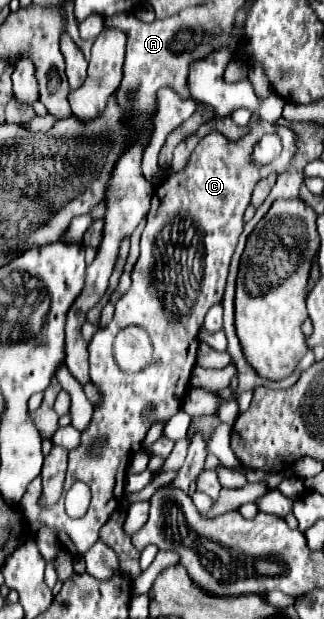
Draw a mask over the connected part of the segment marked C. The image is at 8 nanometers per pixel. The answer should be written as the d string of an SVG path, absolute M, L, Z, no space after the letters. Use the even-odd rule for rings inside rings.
M257 119L257 121L251 121L251 123L249 123L249 133L247 133L247 135L243 135L241 139L235 139L235 141L229 141L229 139L227 139L225 135L221 135L221 133L213 131L213 133L205 135L205 137L203 137L203 139L199 141L199 145L197 145L197 147L195 147L195 151L191 153L191 157L189 157L189 161L187 161L185 169L183 169L181 173L175 173L173 177L167 177L167 179L165 179L165 181L163 181L163 183L161 183L161 185L159 185L159 187L155 189L155 193L153 193L153 203L151 203L151 211L147 213L147 225L145 225L145 231L143 231L143 235L141 235L141 255L139 255L139 259L137 259L137 263L135 263L135 269L133 269L133 275L131 275L131 277L133 277L133 285L131 285L131 289L129 289L129 291L127 291L127 293L125 293L125 295L123 295L123 297L121 297L121 299L117 301L117 305L115 305L115 317L113 317L113 321L111 321L111 323L109 323L107 327L99 329L99 331L97 331L97 333L93 335L93 339L89 341L89 363L91 363L91 381L95 383L95 387L97 387L97 391L99 391L99 395L101 395L101 403L97 403L97 405L95 405L95 409L93 409L93 417L91 417L91 423L89 423L89 425L87 425L87 429L85 429L85 431L81 433L81 443L79 443L79 447L75 447L75 449L71 449L71 451L69 451L69 467L67 467L67 477L65 477L65 491L69 491L69 489L71 489L71 485L73 485L75 481L83 481L83 483L87 483L87 485L89 485L89 489L91 489L91 505L89 505L87 513L85 513L85 515L83 515L81 519L71 519L71 517L67 517L67 513L65 513L65 507L63 507L63 499L61 499L61 501L59 501L57 505L53 505L53 507L41 507L41 505L39 505L39 497L41 497L41 475L39 475L39 477L35 477L35 479L33 479L33 481L29 483L29 487L27 487L25 495L23 495L23 499L21 499L21 501L19 501L19 505L17 505L17 507L19 507L19 511L21 511L21 515L23 515L23 519L25 519L27 523L41 523L41 525L45 525L45 527L51 527L51 529L55 529L55 531L57 531L57 535L59 535L59 541L61 541L61 547L63 547L63 549L65 549L67 553L71 553L71 555L83 555L83 553L85 553L85 551L87 551L87 549L89 549L89 547L91 547L91 545L93 545L93 543L95 543L95 541L99 539L99 529L101 529L101 525L103 525L103 523L107 521L107 517L109 517L109 515L113 513L113 509L115 509L115 507L119 505L119 501L121 501L121 497L123 497L123 493L125 493L125 489L123 489L123 487L125 487L125 473L123 473L123 471L125 471L125 467L127 467L127 459L129 459L129 455L133 453L133 449L135 449L135 447L137 447L137 445L139 445L139 443L141 443L141 441L145 439L145 433L147 433L147 429L149 429L149 425L147 425L147 423L145 423L145 419L143 419L143 409L145 409L145 407L147 407L149 403L153 403L153 407L155 407L155 419L169 419L169 417L173 417L173 415L177 413L177 407L179 407L179 405L183 403L181 399L185 397L185 393L187 393L187 389L189 389L189 385L187 385L187 383L189 383L189 375L191 375L191 369L193 369L193 365L195 365L195 355L197 355L197 347L199 347L199 339L197 339L197 333L199 333L199 325L203 323L203 317L205 317L205 313L207 313L207 311L209 311L209 309L211 309L211 307L213 307L215 303L221 303L221 297L223 297L223 291L225 291L225 281L227 281L227 271L229 271L229 263L231 263L231 257L233 257L233 251L235 251L235 247L237 247L237 239L239 239L239 235L241 235L241 231L243 231L243 213L245 213L245 209L247 209L247 205L249 205L249 197L251 197L251 191L253 191L253 187L255 187L255 181L263 179L263 177L267 177L267 175L271 175L271 173L282 174L287 171L287 169L290 166L291 160L293 159L293 157L295 157L295 153L297 153L297 139L295 139L295 135L297 135L297 133L295 133L293 129L289 129L289 127L277 127L277 125L267 123L267 121L263 121L263 119ZM271 131L279 133L279 137L281 137L281 141L283 141L283 153L281 153L281 157L279 157L277 161L273 161L273 163L269 163L269 165L257 165L257 163L253 163L253 161L249 159L249 153L251 153L251 149L253 149L253 145L255 145L255 141L257 141L257 139L259 139L261 135L265 135L265 133L271 133ZM155 247L165 247L165 253L185 253L185 275L183 275L183 269L179 269L179 273L177 273L177 271L171 271L171 263L167 261L167 285L165 285L163 281L159 281L159 279L157 279L157 271L155 271L155 265L157 265L157 257L155 257ZM129 325L137 325L137 327L143 327L143 329L145 329L145 331L149 333L149 337L151 337L151 343L153 343L153 361L151 361L151 363L149 363L149 365L147 365L147 367L145 367L143 371L139 371L139 373L125 373L125 371L121 371L121 367L119 367L119 365L117 365L117 363L113 361L113 341L115 341L117 333L119 333L121 329L129 327ZM99 435L107 435L107 437L109 437L109 443L107 443L107 449L103 451L101 459L97 459L97 461L95 461L95 459L89 459L89 457L87 457L87 447L89 447L91 439L93 439L93 437L99 437Z

